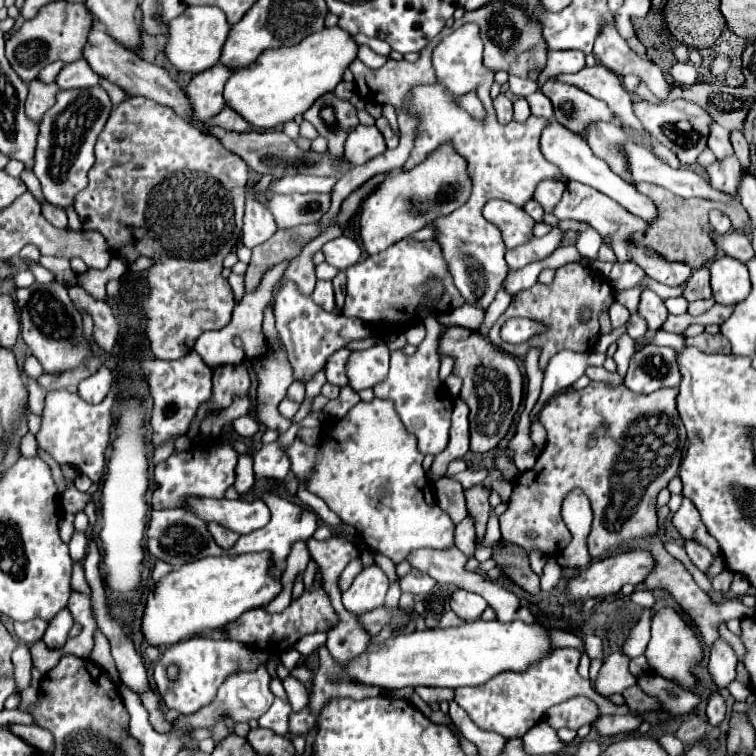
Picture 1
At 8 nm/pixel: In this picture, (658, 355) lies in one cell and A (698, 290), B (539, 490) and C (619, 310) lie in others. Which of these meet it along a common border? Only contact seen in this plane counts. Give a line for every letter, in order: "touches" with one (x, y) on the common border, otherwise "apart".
A: apart
B: touches (650, 392)
C: apart

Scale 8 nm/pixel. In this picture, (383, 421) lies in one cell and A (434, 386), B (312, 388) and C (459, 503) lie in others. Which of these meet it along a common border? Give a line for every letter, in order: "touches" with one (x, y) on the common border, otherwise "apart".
A: touches (402, 423)
B: apart
C: touches (439, 506)

